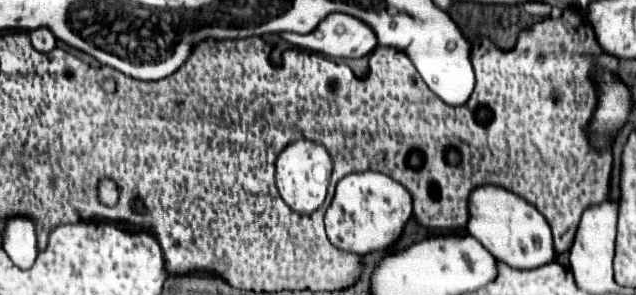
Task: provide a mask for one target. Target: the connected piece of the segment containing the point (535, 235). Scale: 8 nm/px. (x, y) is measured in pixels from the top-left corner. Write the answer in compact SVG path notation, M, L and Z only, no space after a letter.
M478 187L470 195L468 233L476 237L496 259L514 269L536 269L554 261L550 225L536 207L500 187Z

